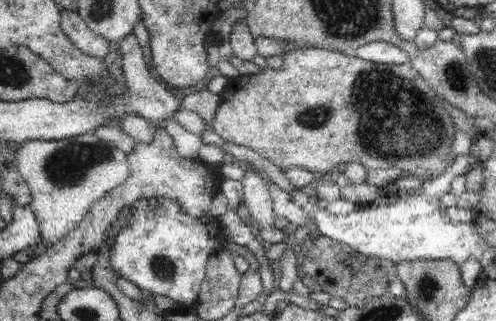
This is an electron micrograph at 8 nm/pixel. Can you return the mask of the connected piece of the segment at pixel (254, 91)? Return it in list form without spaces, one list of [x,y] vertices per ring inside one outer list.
[[[312,47],[301,51],[290,51],[282,57],[283,65],[277,71],[266,67],[260,75],[242,75],[239,78],[227,80],[225,88],[220,93],[221,100],[224,102],[220,104],[220,108],[212,120],[212,131],[221,138],[221,142],[226,141],[230,144],[248,146],[250,150],[258,152],[262,158],[270,160],[282,171],[291,166],[298,166],[313,172],[315,175],[325,174],[341,162],[358,162],[364,166],[366,172],[398,168],[401,172],[398,178],[411,177],[418,182],[419,180],[438,177],[442,172],[446,172],[446,168],[449,167],[448,164],[453,162],[450,149],[455,147],[453,142],[457,128],[450,113],[448,113],[448,106],[438,98],[429,83],[422,78],[422,75],[412,68],[410,60],[401,65],[368,63],[356,56]]]

